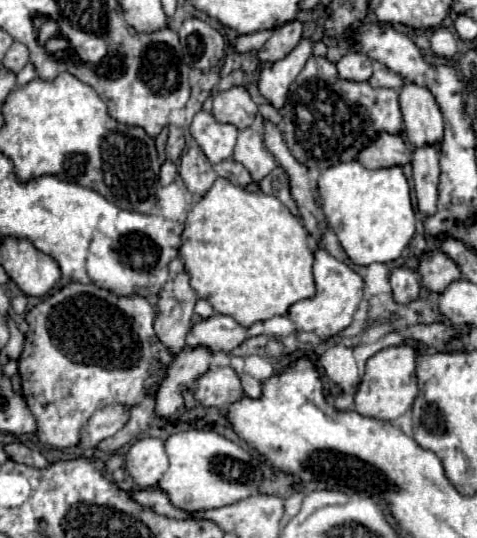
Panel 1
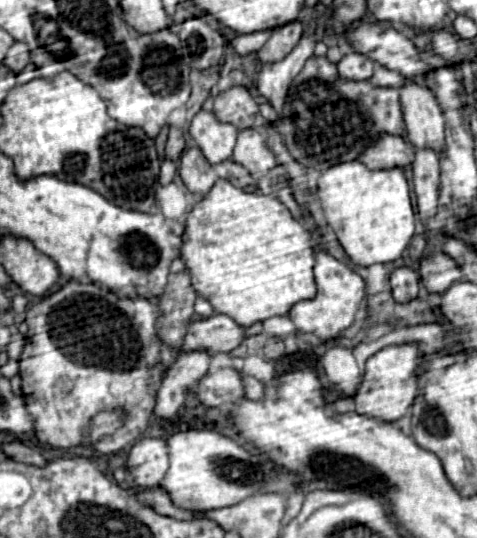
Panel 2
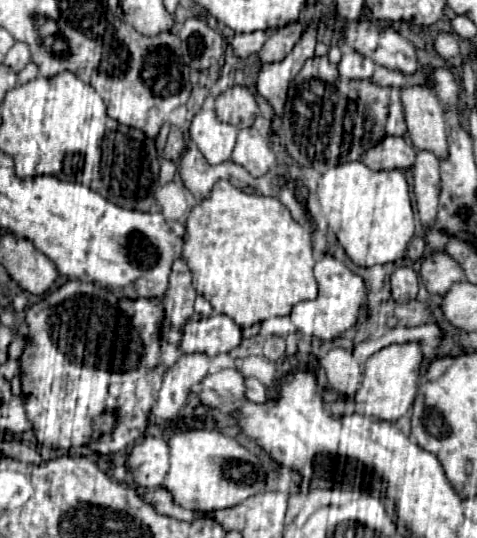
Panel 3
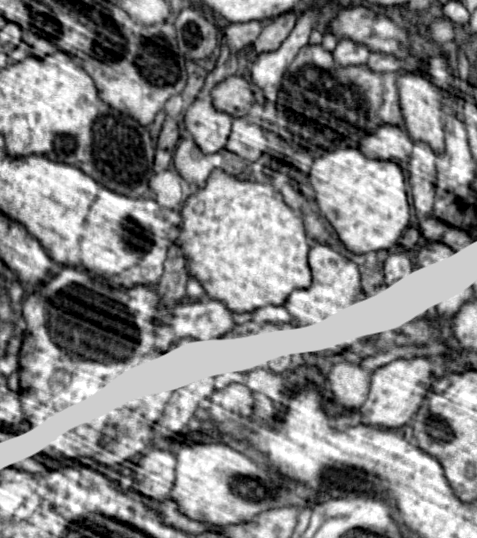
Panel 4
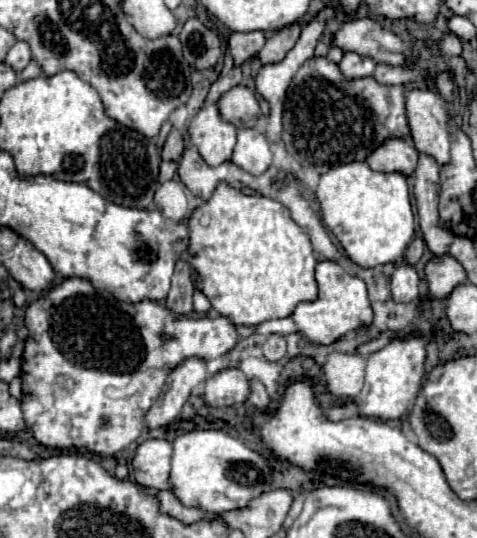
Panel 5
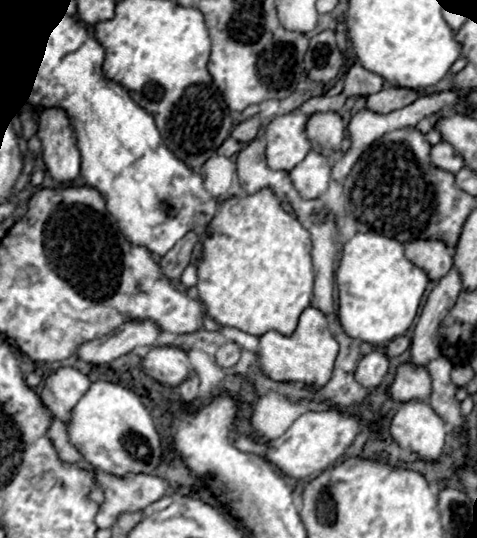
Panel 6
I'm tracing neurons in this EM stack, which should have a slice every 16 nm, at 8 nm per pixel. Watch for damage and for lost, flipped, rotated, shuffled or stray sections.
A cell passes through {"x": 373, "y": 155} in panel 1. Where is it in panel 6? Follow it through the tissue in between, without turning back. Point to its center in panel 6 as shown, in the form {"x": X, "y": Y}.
{"x": 435, "y": 258}

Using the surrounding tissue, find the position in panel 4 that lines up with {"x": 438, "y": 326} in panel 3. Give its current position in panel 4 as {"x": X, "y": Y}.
{"x": 446, "y": 344}

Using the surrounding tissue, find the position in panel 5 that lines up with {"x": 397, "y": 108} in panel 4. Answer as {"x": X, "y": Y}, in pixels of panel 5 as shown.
{"x": 403, "y": 120}

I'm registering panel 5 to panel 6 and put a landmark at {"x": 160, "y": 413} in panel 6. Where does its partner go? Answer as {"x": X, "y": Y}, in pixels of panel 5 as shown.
{"x": 247, "y": 433}

